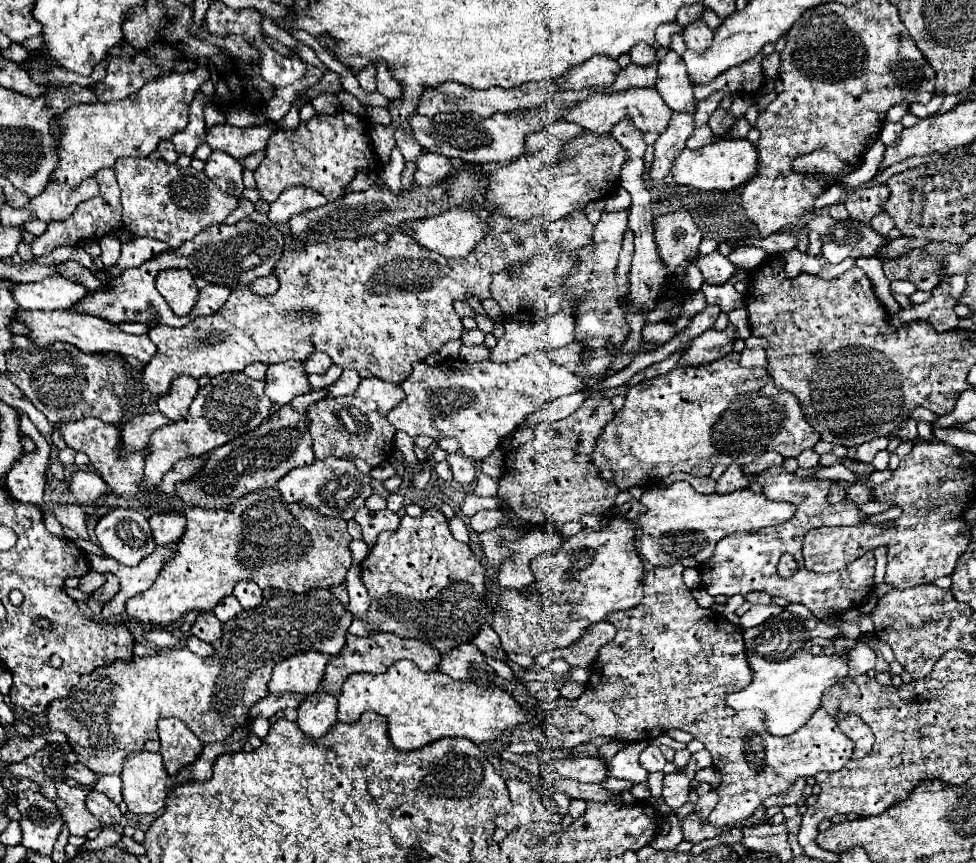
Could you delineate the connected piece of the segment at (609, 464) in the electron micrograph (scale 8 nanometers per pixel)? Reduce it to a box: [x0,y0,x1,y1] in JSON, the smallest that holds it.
[594,352,820,490]

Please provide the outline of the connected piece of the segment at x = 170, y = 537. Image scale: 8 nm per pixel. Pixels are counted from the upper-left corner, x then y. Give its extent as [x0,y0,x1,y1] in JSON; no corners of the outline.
[150,512,186,544]

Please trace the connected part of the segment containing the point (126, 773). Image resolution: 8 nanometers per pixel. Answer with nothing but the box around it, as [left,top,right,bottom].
[122,752,172,814]

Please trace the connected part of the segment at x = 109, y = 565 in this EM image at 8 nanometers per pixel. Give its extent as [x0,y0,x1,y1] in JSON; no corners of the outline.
[88,546,176,618]

